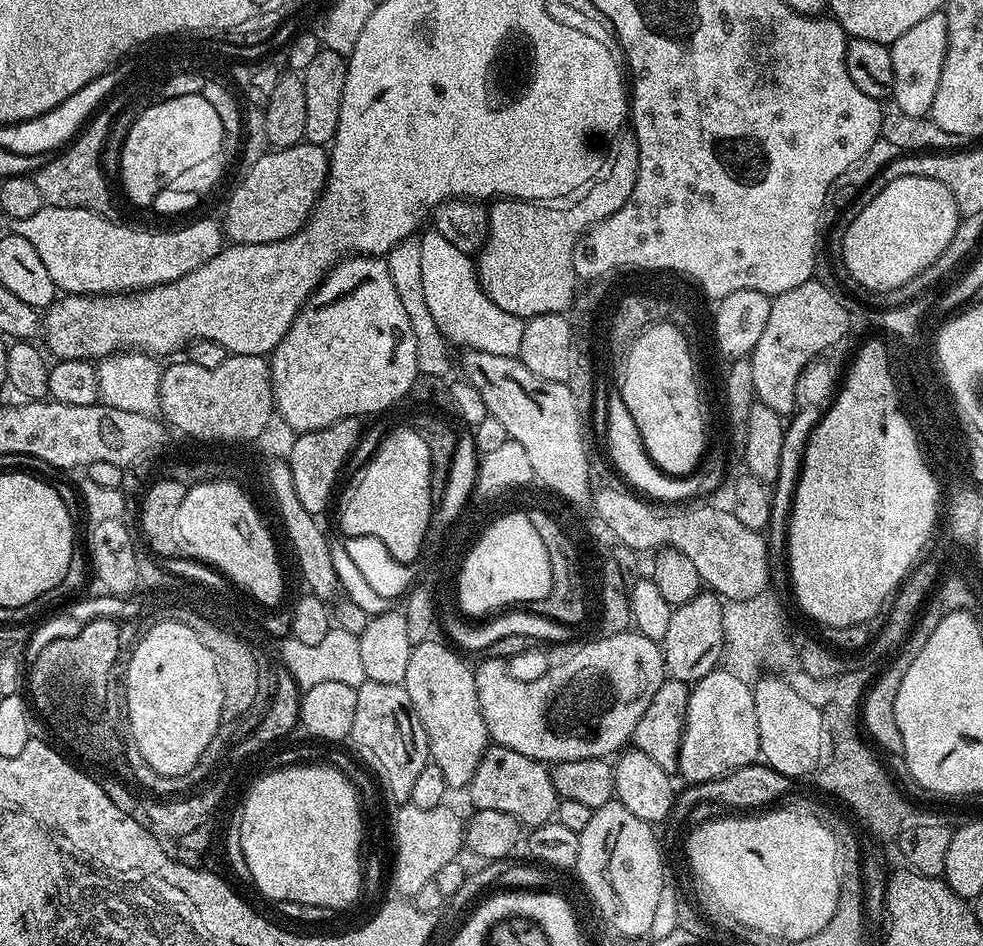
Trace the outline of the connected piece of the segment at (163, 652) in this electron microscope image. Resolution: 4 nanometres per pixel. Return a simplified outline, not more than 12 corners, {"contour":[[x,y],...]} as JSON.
{"contour":[[158,621],[128,659],[126,724],[187,777],[223,690],[190,626]]}

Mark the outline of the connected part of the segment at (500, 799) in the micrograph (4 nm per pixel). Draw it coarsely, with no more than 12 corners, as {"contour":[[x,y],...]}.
{"contour":[[497,743],[466,795],[524,826],[558,803],[549,765]]}

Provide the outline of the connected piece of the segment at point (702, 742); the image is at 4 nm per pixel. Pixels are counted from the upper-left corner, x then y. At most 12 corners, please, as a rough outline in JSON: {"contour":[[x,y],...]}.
{"contour":[[691,685],[679,775],[705,783],[757,763],[753,685]]}

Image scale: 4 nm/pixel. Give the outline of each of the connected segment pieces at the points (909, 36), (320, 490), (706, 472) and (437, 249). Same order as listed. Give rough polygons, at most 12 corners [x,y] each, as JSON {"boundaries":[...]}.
{"boundaries":[[[943,11],[890,46],[895,111],[927,117],[946,62]],[[347,416],[301,432],[286,453],[298,502],[329,511],[328,487],[357,451]],[[618,390],[604,446],[637,493],[676,504],[714,491],[726,472],[707,453],[683,477],[661,471]],[[419,241],[426,305],[449,345],[519,357],[525,321],[473,257]]]}

